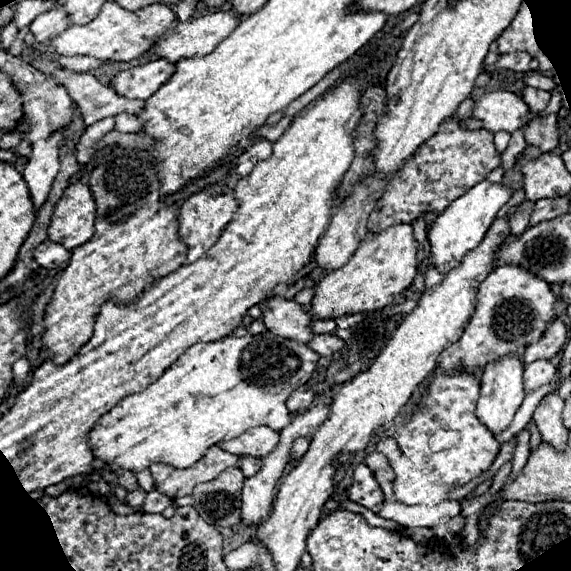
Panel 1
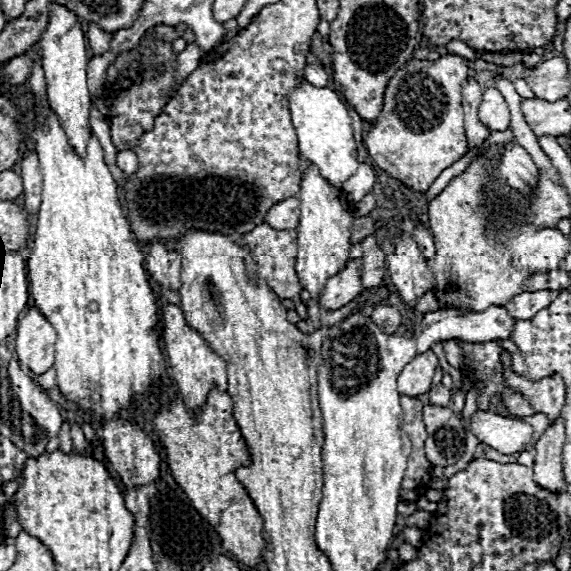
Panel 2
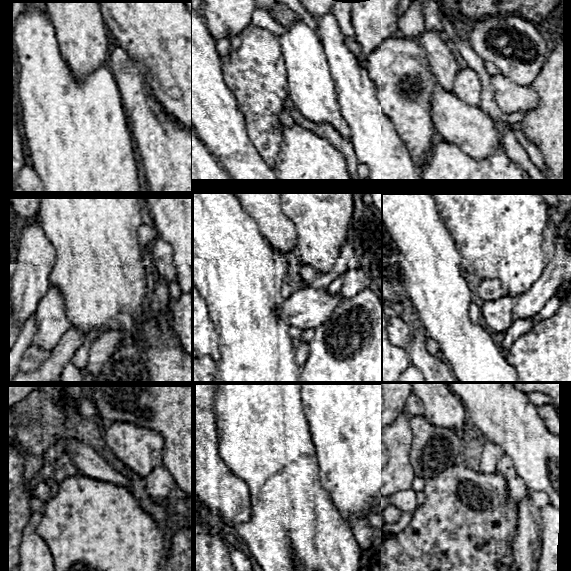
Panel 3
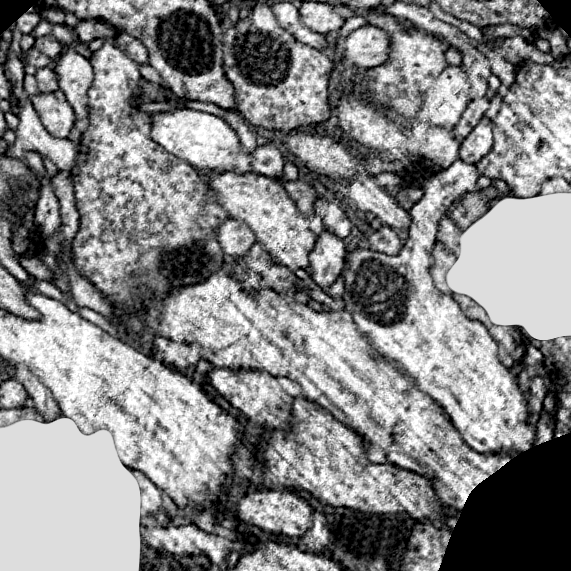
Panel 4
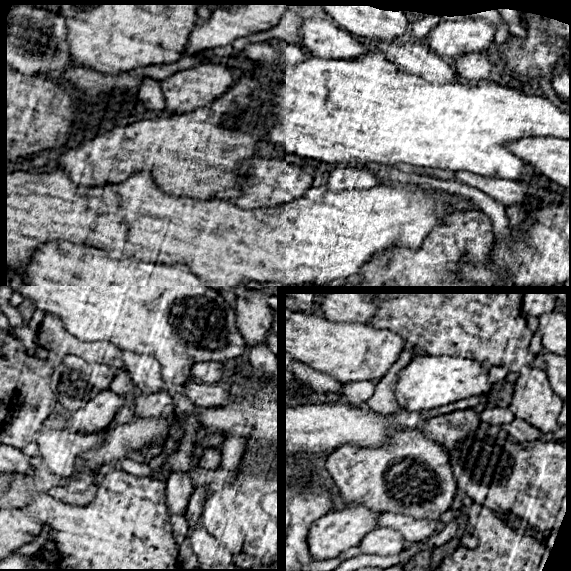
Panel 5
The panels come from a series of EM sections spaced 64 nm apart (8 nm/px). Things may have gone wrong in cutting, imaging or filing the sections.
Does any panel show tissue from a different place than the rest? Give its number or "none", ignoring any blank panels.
none

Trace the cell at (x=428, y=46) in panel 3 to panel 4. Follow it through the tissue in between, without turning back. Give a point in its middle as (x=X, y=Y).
(x=287, y=14)

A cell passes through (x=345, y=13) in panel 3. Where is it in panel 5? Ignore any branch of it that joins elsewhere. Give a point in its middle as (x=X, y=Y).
(x=520, y=431)

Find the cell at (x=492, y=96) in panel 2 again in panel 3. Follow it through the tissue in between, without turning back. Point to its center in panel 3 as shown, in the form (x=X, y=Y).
(x=467, y=85)

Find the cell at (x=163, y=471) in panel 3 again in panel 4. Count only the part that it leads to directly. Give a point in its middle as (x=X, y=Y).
(x=316, y=539)

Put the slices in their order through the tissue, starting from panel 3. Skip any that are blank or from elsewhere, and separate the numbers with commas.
3, 1, 5, 4, 2

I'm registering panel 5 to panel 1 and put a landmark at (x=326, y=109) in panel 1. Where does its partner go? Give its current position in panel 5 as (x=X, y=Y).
(x=439, y=199)

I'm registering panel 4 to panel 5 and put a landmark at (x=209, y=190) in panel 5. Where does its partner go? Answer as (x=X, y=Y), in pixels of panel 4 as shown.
(x=310, y=413)

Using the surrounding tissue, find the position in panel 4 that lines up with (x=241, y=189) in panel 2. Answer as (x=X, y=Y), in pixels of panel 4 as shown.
(x=188, y=243)

